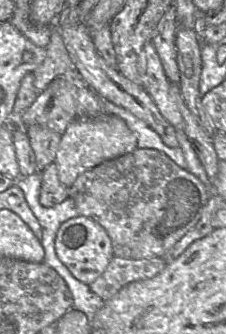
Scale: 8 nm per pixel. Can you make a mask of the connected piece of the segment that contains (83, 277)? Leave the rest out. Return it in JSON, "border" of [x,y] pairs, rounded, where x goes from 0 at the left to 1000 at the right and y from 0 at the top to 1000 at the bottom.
{"border":[[[363,644],[270,671],[243,710],[243,754],[314,820],[385,853],[456,820],[504,769],[496,725],[465,686]]]}

